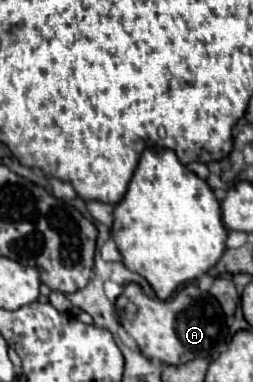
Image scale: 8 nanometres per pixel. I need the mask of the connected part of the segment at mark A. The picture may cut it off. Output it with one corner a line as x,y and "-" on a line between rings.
126,284
114,306
120,324
138,342
138,348
146,358
178,366
194,358
214,360
226,350
228,328
224,322
224,312
212,294
202,292
194,284
184,286
170,300
152,300
138,284

